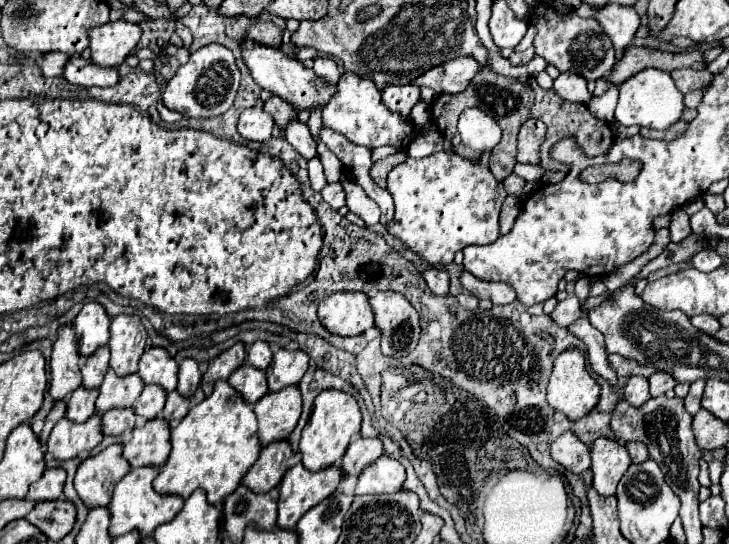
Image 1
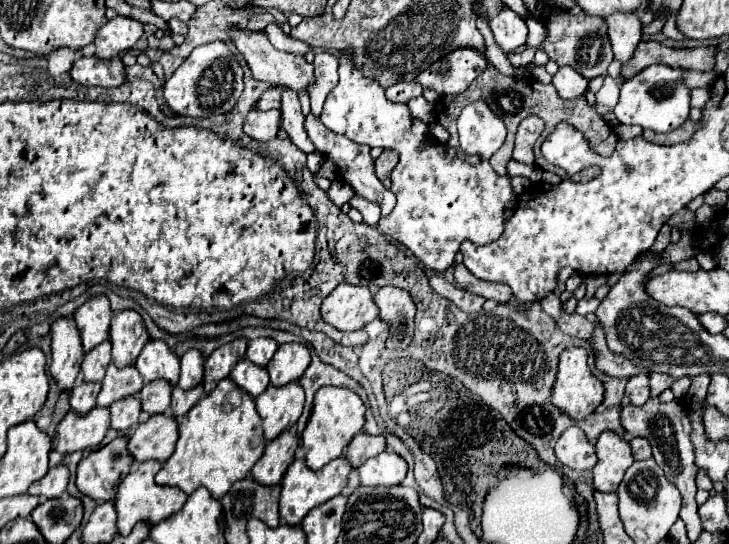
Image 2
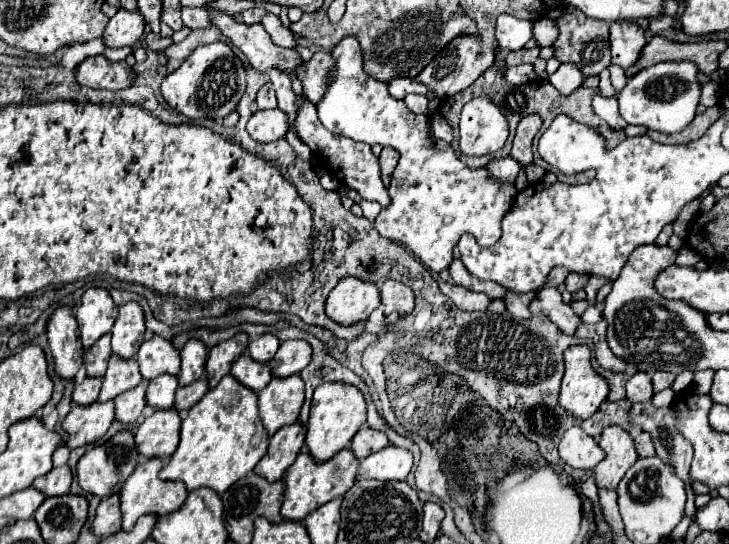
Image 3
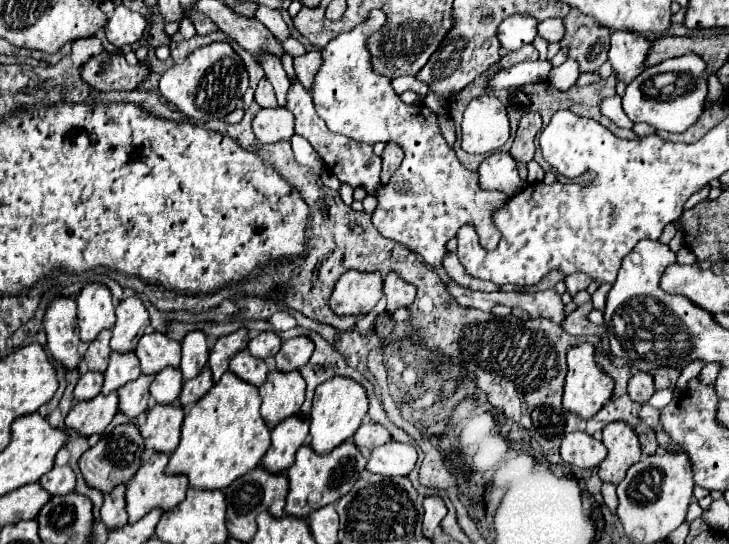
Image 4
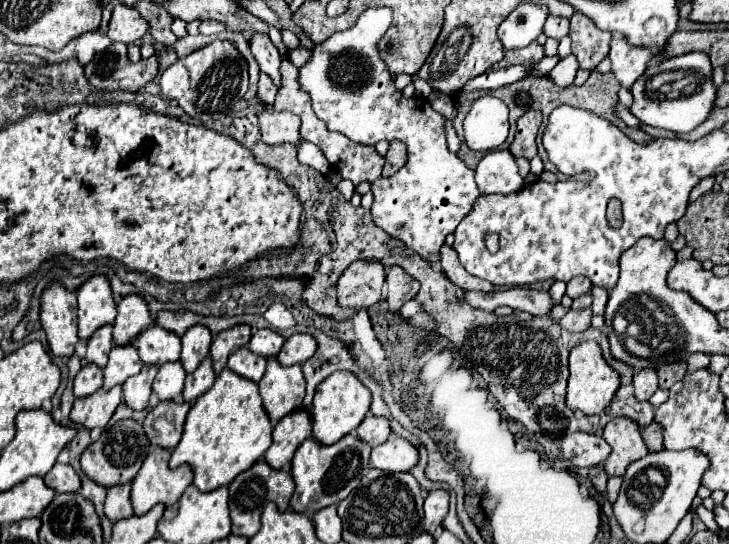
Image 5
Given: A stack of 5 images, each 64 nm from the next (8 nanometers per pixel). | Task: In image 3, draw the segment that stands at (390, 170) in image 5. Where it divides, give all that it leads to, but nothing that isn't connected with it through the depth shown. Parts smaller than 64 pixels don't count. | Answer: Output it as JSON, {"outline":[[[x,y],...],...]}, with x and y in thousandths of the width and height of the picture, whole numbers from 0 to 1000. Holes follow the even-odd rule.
{"outline":[[[527,268],[524,283],[519,290],[521,294],[521,313],[524,313],[524,335],[527,335],[529,346],[535,338],[535,324],[540,316],[540,309],[546,305],[546,290],[549,290],[549,283],[540,272],[535,272],[535,268]]]}

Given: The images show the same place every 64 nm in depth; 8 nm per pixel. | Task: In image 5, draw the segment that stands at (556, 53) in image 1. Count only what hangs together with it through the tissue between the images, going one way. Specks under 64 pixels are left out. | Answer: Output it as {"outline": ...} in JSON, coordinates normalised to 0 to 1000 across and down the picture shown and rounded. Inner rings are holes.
{"outline":[[[796,22],[782,33],[785,99],[790,99],[798,129],[812,129],[837,92],[837,63],[818,51],[818,44]]]}

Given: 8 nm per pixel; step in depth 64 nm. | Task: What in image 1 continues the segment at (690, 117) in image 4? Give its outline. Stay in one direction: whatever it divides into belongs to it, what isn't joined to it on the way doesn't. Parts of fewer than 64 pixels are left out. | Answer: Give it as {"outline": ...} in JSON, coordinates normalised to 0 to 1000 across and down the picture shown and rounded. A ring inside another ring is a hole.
{"outline":[[[889,125],[850,154],[850,184],[845,195],[845,221],[853,232],[872,228],[872,232],[897,235],[897,239],[916,239],[922,228],[927,228],[936,217],[938,199],[941,199],[938,173],[927,162],[922,136],[903,129],[903,125]]]}

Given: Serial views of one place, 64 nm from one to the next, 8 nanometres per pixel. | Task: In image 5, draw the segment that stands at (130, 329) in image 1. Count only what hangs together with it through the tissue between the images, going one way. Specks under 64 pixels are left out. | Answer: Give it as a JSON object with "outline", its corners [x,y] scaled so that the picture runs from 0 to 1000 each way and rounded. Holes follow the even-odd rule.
{"outline":[[[173,540],[162,551],[162,581],[156,588],[156,629],[181,632],[198,603],[209,596],[203,559],[192,540]]]}

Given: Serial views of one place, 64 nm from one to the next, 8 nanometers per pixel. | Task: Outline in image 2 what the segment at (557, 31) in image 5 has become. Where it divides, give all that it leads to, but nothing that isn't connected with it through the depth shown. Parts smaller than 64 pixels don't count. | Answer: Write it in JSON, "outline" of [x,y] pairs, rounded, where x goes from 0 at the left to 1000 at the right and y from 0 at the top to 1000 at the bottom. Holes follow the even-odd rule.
{"outline":[[[724,33],[722,37],[722,44],[724,44],[724,51],[727,51],[727,63],[724,63],[724,85],[733,85],[733,88],[741,88],[743,85],[743,77],[749,74],[749,44],[746,40],[741,40],[741,37],[735,37],[735,33]]]}

